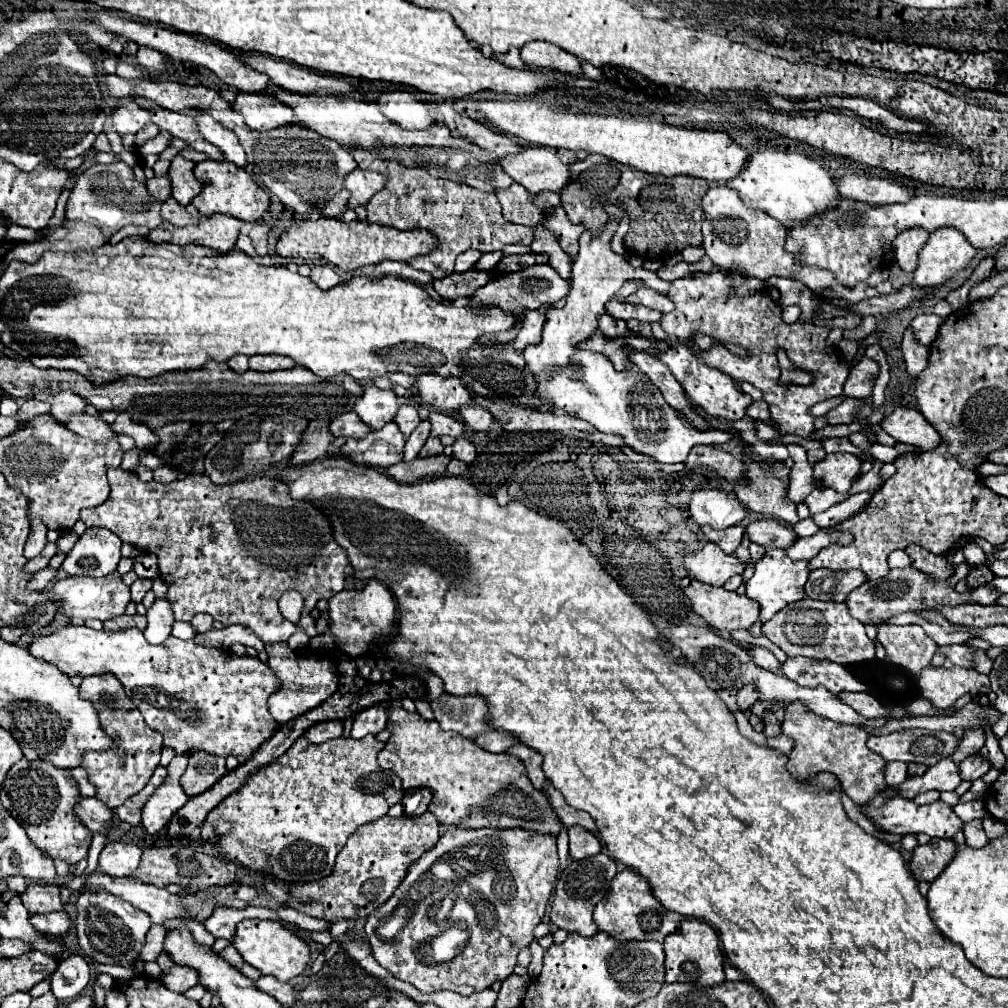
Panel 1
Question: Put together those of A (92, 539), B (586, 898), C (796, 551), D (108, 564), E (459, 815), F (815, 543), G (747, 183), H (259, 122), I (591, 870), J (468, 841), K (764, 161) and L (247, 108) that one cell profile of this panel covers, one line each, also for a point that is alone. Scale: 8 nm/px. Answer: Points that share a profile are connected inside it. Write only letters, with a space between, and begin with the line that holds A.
A D
B I
C F
E
G K
H L
J

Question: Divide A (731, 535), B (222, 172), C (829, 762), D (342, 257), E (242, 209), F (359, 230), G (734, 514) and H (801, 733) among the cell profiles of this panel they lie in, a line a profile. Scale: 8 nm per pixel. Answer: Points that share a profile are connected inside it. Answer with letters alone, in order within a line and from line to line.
A
B E
C H
D F
G

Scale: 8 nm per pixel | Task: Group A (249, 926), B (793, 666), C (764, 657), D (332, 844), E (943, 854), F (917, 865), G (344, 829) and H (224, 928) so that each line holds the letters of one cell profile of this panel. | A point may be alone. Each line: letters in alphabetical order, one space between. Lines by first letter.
A
B
C
D G
E F
H

